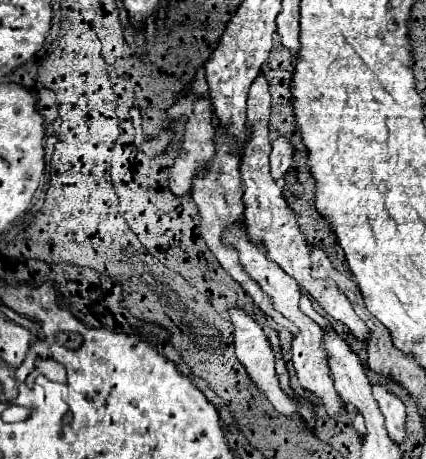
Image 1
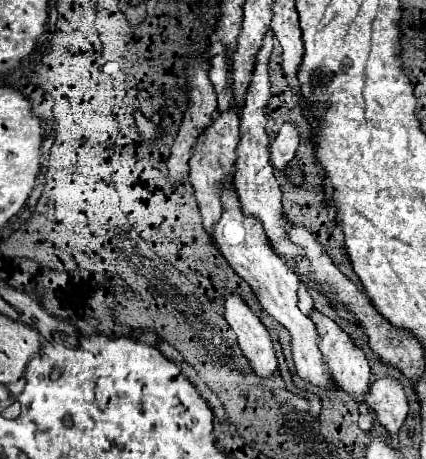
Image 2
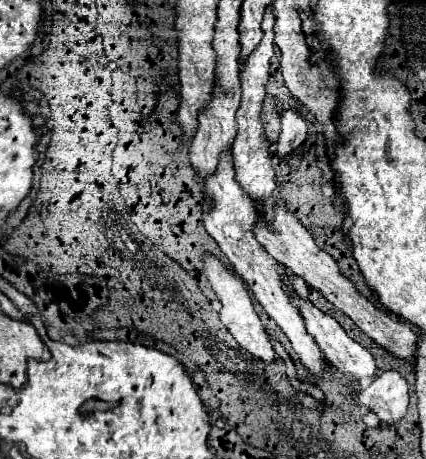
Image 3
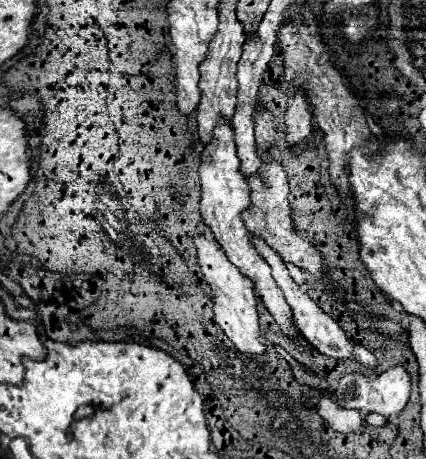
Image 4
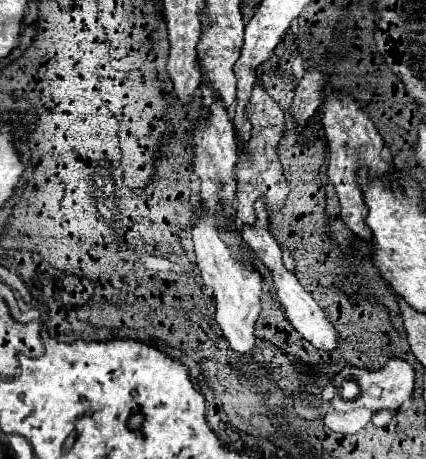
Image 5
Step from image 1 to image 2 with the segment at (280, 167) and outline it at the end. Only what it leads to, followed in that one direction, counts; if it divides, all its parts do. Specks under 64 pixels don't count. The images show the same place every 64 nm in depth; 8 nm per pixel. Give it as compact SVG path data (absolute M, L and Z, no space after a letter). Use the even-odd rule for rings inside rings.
M284 122L276 140L270 146L270 162L274 164L274 168L282 170L294 158L298 144L300 144L298 126L292 122Z

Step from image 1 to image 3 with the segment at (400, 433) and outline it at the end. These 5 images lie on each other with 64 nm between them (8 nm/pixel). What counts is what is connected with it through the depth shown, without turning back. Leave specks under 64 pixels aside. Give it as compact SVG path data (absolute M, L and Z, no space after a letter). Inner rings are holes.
M388 370L354 394L356 404L368 406L384 424L398 422L408 406L408 382L398 370Z

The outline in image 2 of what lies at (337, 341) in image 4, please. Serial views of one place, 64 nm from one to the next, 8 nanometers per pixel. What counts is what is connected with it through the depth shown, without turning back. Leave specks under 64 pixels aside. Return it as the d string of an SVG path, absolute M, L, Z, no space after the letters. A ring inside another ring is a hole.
M312 310L310 312L310 320L314 322L316 326L316 332L320 336L320 352L330 368L330 374L332 378L346 390L350 392L358 402L364 402L364 392L368 392L368 384L370 384L370 362L366 358L366 354L362 352L362 348L358 348L354 344L354 340L344 332L340 330L340 326L330 320L328 316L320 314L318 310Z

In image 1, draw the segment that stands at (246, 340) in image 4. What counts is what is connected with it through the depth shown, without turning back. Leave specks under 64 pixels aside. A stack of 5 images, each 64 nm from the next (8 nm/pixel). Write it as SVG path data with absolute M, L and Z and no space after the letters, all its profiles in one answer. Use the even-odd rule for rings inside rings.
M232 306L228 310L230 314L230 322L234 326L234 350L236 350L236 356L238 360L246 366L246 372L248 376L252 378L252 382L258 384L258 388L268 396L270 404L282 412L282 414L292 414L292 412L298 412L298 404L294 398L290 398L284 390L280 390L278 386L278 378L276 378L276 372L274 372L274 352L272 352L272 346L268 342L268 336L264 334L262 326L242 308L236 308Z

